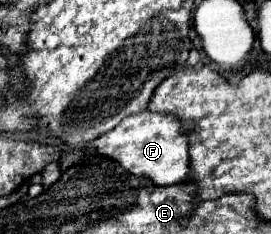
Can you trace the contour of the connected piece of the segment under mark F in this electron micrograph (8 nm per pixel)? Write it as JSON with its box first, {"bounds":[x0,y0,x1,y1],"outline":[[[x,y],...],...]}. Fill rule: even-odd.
{"bounds":[84,109,190,185],"outline":[[[144,109],[142,113],[122,119],[120,125],[116,125],[112,131],[90,141],[84,153],[98,151],[104,157],[118,161],[128,173],[150,177],[154,185],[174,185],[190,175],[188,147],[190,147],[190,133],[186,133],[186,127],[178,117],[174,117],[172,113],[156,113]]]}

